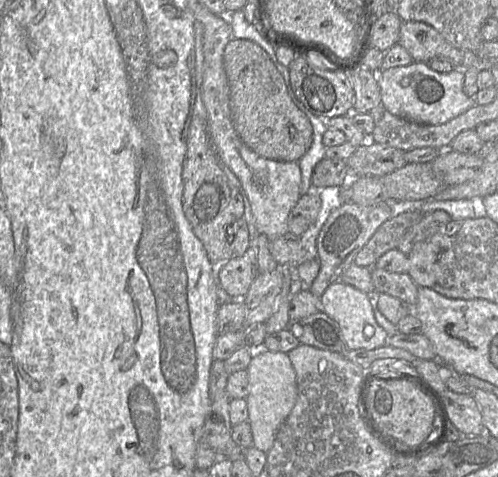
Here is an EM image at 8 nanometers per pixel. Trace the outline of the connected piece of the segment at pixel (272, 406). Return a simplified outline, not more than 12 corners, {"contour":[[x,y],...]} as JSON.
{"contour":[[254,352],[245,399],[253,447],[267,453],[296,403],[287,353]]}

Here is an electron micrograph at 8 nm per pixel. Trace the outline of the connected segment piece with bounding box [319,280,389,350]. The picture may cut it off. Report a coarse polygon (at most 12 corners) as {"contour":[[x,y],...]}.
{"contour":[[337,280],[319,299],[347,349],[387,343],[371,295]]}

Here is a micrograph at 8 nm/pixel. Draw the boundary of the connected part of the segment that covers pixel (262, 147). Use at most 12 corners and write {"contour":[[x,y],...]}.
{"contour":[[232,39],[223,65],[240,139],[299,161],[313,127],[266,51]]}

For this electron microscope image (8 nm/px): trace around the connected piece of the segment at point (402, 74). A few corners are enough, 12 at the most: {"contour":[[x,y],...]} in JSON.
{"contour":[[427,63],[376,73],[391,114],[440,125],[476,105],[464,73]]}

